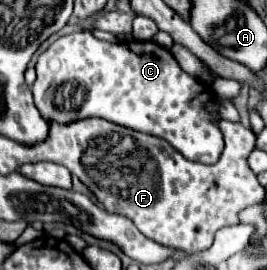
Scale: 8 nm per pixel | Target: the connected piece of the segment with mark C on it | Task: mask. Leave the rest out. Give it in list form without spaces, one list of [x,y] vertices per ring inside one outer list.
[[[75,31],[59,37],[39,55],[33,97],[39,113],[47,121],[71,123],[85,117],[101,117],[133,131],[143,131],[169,141],[183,157],[199,163],[215,163],[223,153],[223,133],[217,127],[219,113],[207,111],[207,103],[215,99],[209,83],[185,73],[169,49],[155,41],[99,41],[89,31]]]

